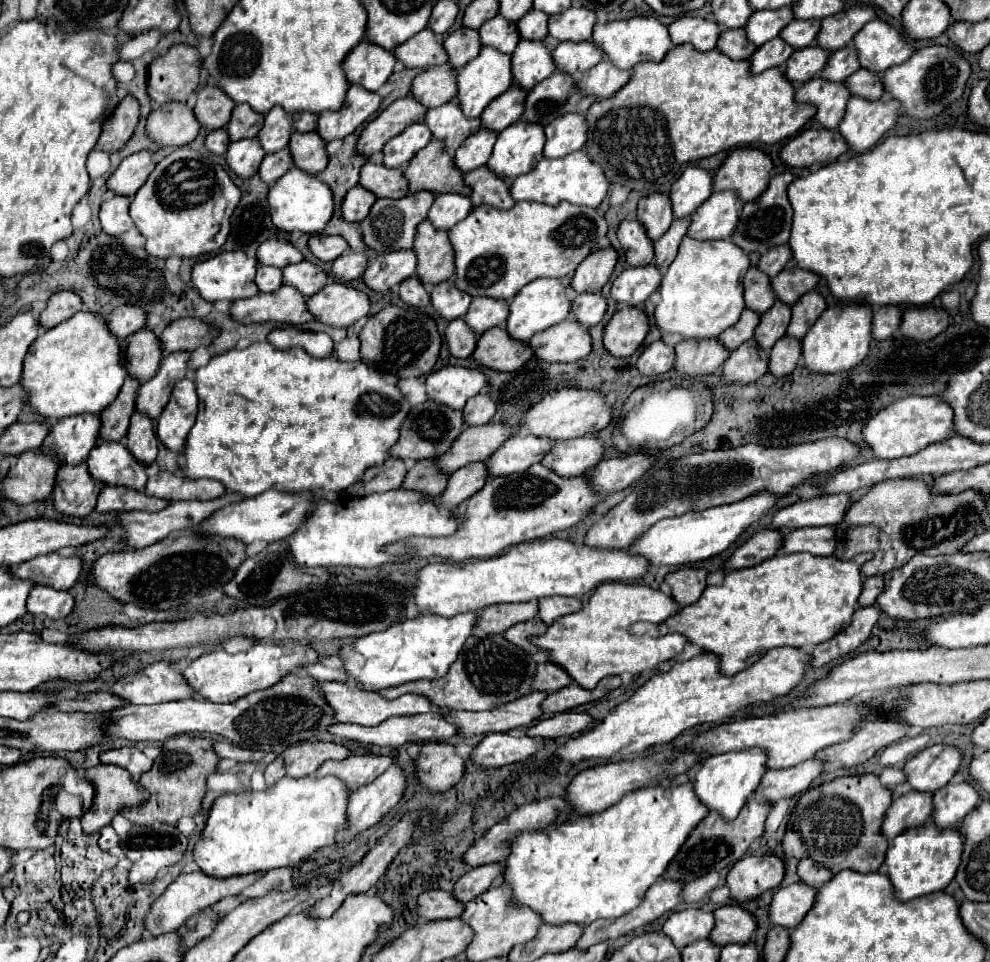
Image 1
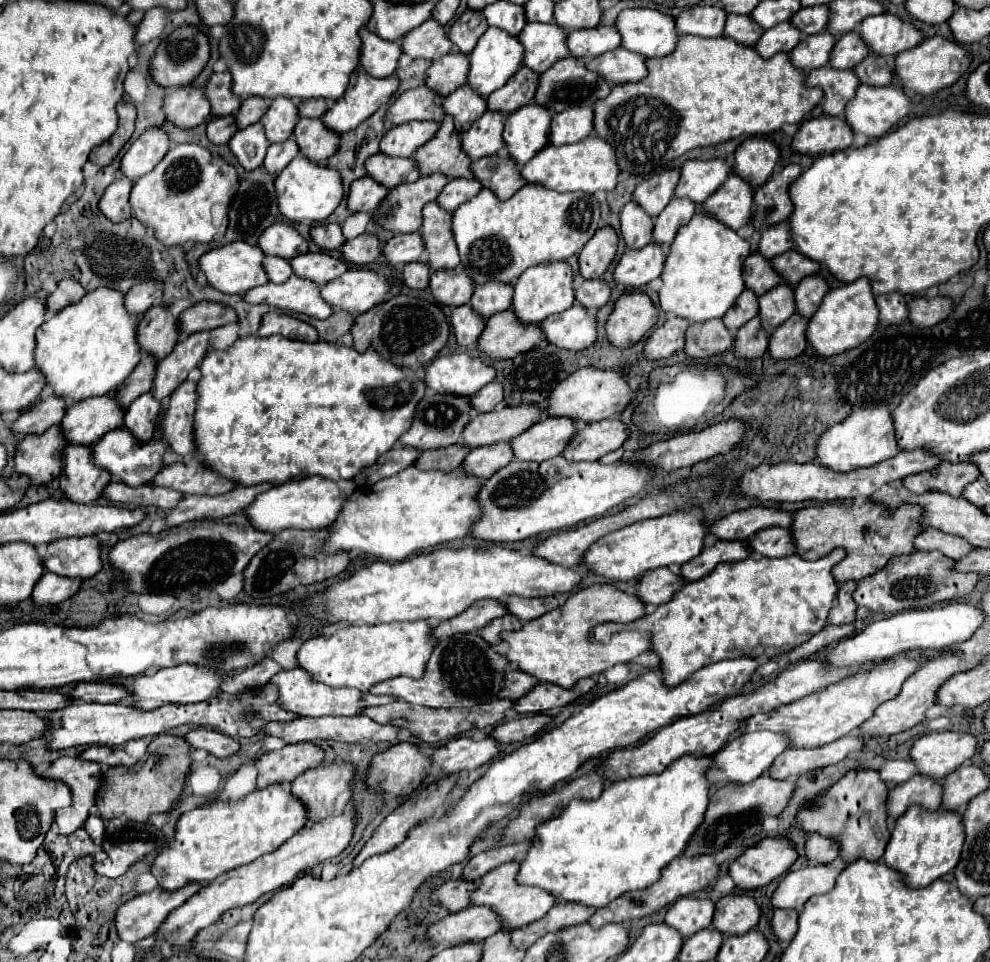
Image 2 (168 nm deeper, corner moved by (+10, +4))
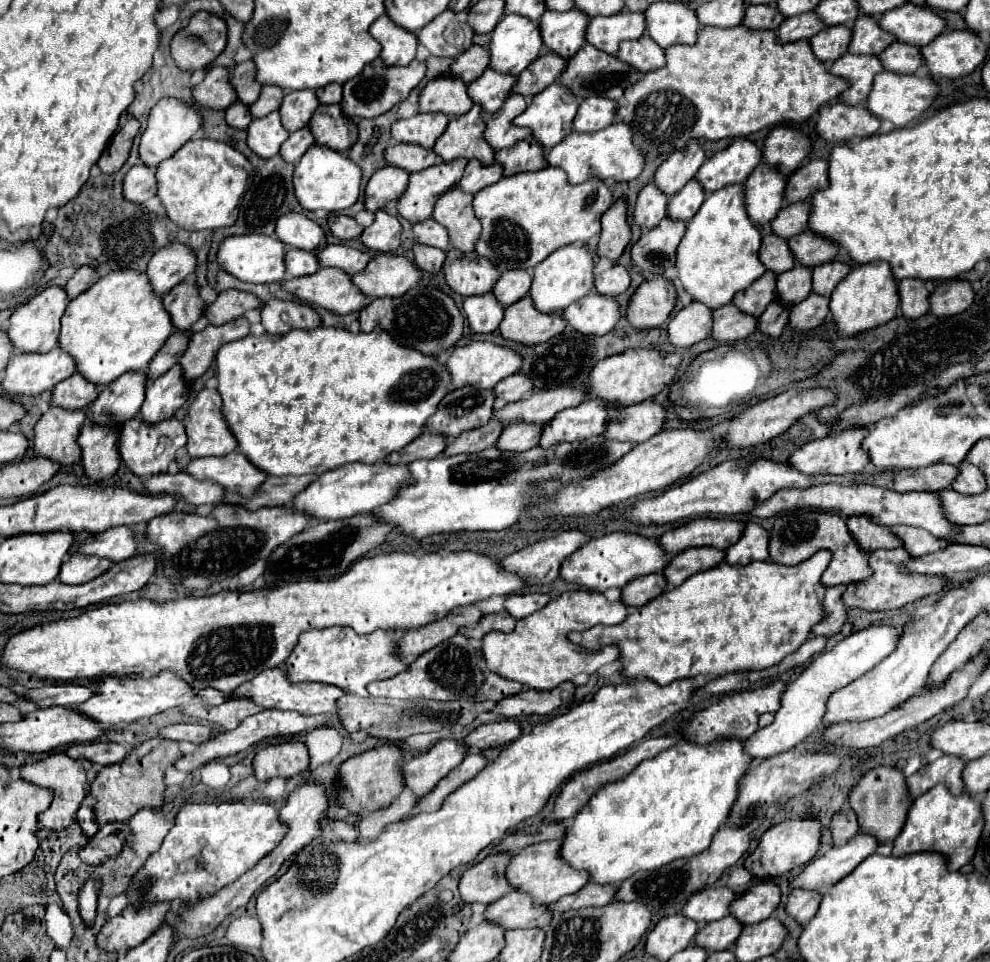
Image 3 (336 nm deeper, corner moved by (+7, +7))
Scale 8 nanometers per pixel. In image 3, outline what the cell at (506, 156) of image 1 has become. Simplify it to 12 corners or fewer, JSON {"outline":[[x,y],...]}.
{"outline":[[553,83],[513,123],[549,151],[573,131],[577,97]]}

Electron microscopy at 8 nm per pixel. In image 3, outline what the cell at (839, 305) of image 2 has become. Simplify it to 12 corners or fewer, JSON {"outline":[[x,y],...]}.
{"outline":[[889,263],[857,265],[831,295],[841,337],[891,321]]}

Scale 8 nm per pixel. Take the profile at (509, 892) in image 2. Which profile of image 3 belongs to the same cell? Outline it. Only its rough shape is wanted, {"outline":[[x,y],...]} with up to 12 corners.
{"outline":[[561,841],[513,853],[509,883],[535,903],[559,901],[589,873],[557,857]]}

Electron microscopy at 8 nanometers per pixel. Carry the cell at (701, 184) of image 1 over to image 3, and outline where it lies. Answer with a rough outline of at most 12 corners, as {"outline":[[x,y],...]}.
{"outline":[[739,139],[707,159],[695,179],[707,193],[745,183],[761,149]]}

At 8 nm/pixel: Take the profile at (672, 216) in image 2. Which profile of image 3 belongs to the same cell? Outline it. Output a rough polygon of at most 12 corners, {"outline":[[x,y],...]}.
{"outline":[[691,179],[669,199],[669,217],[689,221],[705,201]]}

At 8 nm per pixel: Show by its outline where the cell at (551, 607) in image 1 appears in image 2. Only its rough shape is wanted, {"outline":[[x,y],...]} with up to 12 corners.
{"outline":[[520,598],[506,600],[508,610],[522,622],[534,620],[554,608],[558,600]]}

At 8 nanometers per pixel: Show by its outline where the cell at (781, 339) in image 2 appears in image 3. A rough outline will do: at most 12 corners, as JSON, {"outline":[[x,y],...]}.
{"outline":[[811,293],[791,307],[797,331],[819,327],[829,315],[829,299]]}

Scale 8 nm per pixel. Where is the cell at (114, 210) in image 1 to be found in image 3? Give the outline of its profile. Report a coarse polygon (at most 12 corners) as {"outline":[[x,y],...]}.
{"outline":[[137,163],[123,181],[131,203],[157,193],[155,169]]}

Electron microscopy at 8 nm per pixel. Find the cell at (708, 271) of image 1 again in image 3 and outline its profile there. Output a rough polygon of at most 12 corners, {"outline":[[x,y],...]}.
{"outline":[[743,185],[709,193],[679,281],[719,309],[767,271]]}

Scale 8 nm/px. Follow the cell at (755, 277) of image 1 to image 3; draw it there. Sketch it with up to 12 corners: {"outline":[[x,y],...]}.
{"outline":[[763,237],[759,259],[777,275],[793,269],[787,239]]}

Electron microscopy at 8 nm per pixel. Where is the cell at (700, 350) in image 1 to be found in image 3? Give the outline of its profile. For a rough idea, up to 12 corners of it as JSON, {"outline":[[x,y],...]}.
{"outline":[[733,303],[715,309],[711,335],[733,343],[749,337],[757,317]]}

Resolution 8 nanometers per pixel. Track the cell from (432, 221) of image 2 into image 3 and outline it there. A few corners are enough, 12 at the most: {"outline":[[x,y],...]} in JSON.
{"outline":[[473,193],[439,197],[433,217],[449,229],[451,247],[471,253],[481,235]]}

